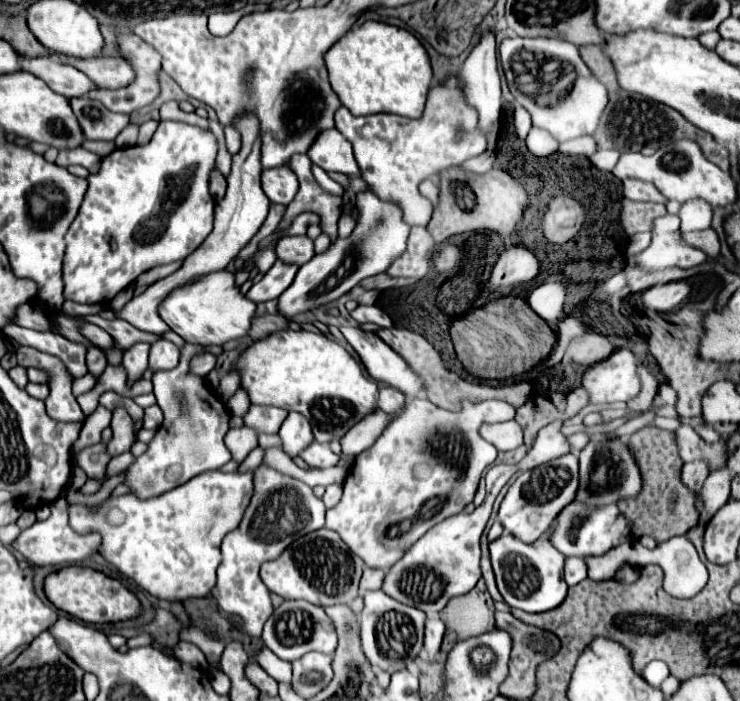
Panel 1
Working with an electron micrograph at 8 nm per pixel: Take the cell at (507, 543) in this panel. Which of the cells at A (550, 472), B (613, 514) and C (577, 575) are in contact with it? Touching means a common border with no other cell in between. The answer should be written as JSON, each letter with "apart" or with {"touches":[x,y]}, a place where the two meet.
{"A":{"touches":[520,538]},"B":{"touches":[555,547]},"C":{"touches":[563,573]}}

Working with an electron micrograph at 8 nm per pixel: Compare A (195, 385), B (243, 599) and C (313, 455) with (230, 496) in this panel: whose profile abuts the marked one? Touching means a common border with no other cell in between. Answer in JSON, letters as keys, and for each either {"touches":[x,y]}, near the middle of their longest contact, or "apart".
{"A":{"touches":[172,488]},"B":{"touches":[246,507]},"C":"apart"}

